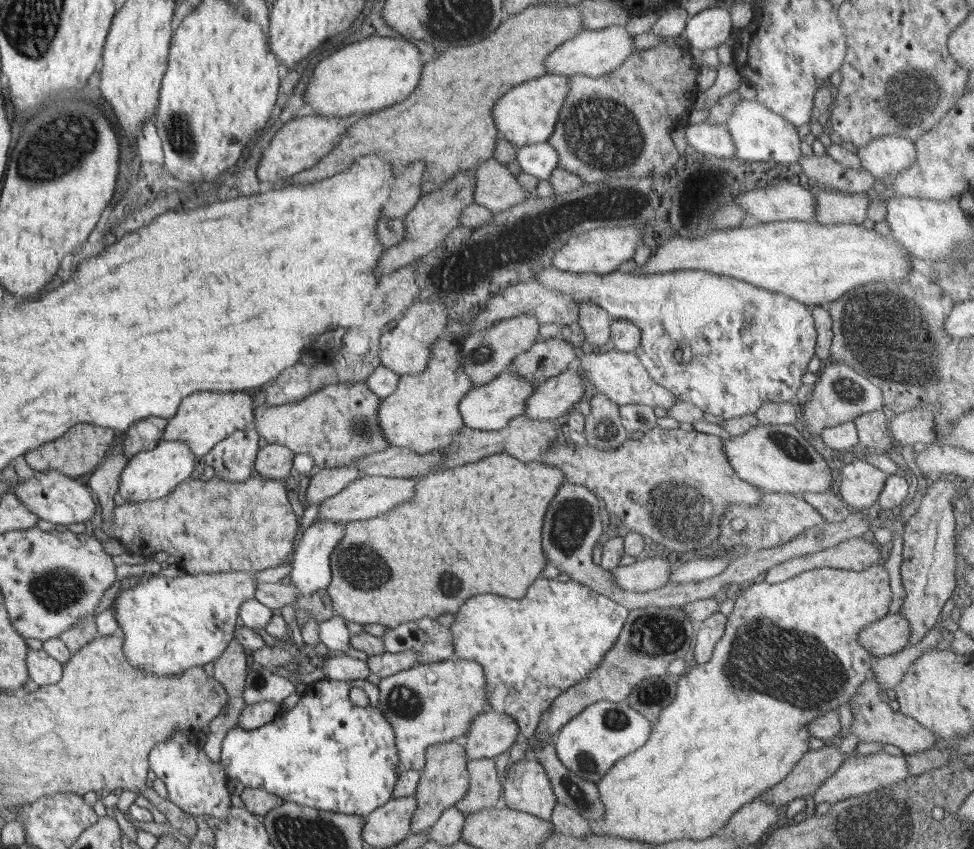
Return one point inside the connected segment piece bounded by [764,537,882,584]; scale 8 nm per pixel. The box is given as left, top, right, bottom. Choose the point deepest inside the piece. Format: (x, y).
(857, 554)

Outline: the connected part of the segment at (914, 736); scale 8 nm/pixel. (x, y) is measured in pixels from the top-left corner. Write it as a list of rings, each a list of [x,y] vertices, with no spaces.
[[[871,672],[871,676],[858,687],[856,695],[850,697],[849,703],[853,708],[852,716],[854,716],[854,721],[851,730],[847,729],[846,734],[853,734],[861,741],[894,744],[894,746],[898,746],[904,754],[914,754],[921,750],[928,750],[936,746],[937,741],[940,741],[937,736],[932,731],[929,731],[923,724],[920,724],[920,722],[914,720],[914,718],[906,717],[906,715],[900,712],[895,712],[889,707],[886,690],[883,690],[883,688],[879,686],[877,680],[875,680],[875,676],[873,676],[873,672]]]

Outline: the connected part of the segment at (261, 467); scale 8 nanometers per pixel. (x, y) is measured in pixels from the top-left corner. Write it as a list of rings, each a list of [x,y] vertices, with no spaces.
[[[272,444],[259,449],[255,460],[255,475],[282,480],[292,470],[294,452],[284,445]]]

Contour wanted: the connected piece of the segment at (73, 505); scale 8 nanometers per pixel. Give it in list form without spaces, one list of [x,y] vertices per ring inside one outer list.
[[[55,469],[47,470],[47,472],[35,471],[32,479],[11,484],[9,492],[14,493],[25,504],[25,507],[38,515],[40,519],[50,521],[55,525],[83,523],[96,514],[96,504],[88,488]]]

